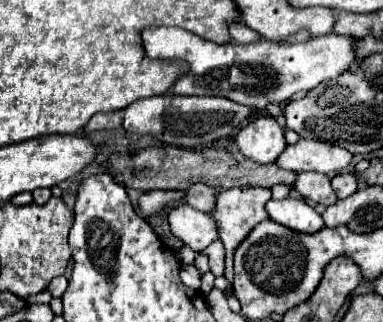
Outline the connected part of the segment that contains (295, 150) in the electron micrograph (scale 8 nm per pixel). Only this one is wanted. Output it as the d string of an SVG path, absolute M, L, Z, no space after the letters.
M299 140L297 144L289 144L283 154L275 160L275 164L289 172L341 172L351 164L353 154L341 150L339 146L317 142L317 140Z

